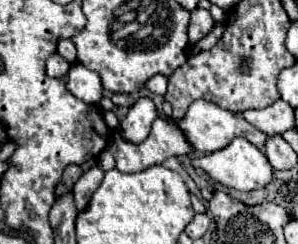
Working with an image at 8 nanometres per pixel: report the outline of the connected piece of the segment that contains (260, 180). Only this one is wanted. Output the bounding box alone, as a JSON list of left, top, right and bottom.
[191,137,272,191]

